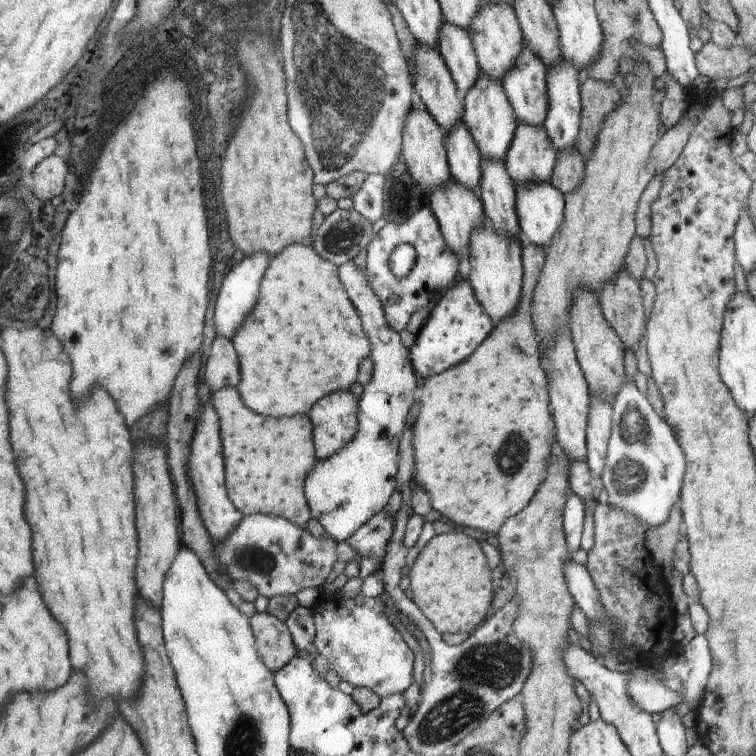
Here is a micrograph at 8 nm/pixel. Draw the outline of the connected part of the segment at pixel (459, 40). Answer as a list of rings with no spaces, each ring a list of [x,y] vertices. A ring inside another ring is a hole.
[[[444,20],[440,30],[438,49],[442,53],[451,76],[457,84],[460,100],[476,82],[481,68],[467,30]]]

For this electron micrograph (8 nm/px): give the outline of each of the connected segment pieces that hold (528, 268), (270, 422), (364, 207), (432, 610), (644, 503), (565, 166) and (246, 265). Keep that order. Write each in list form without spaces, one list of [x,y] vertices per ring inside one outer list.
[[[535,244],[523,248],[525,272],[519,310],[498,323],[492,334],[480,343],[478,350],[462,363],[425,379],[420,392],[418,419],[413,426],[414,479],[427,492],[433,510],[447,522],[490,534],[497,534],[506,520],[518,515],[534,498],[547,478],[551,448],[558,434],[553,414],[548,410],[548,390],[544,388],[549,384],[536,386],[532,382],[532,378],[540,378],[542,370],[538,368],[540,352],[530,322],[530,306],[543,269],[545,251]]]
[[[222,387],[212,392],[212,402],[216,412],[219,413],[222,429],[227,492],[235,507],[243,513],[243,516],[256,513],[282,516],[299,527],[306,526],[311,509],[304,494],[304,480],[318,460],[311,417],[306,414],[278,420],[261,415],[245,404],[240,392],[234,387]]]
[[[376,173],[374,176],[367,175],[366,180],[352,198],[353,208],[371,223],[383,216],[384,183],[385,176],[382,173]]]
[[[464,532],[433,536],[409,568],[412,601],[440,633],[472,630],[488,612],[492,600],[490,568],[474,537]]]
[[[630,377],[624,379],[622,390],[613,398],[613,403],[616,404],[616,428],[611,428],[606,468],[601,476],[609,504],[633,514],[649,526],[660,526],[678,504],[686,468],[684,454],[678,446],[675,432],[656,414],[646,395]]]
[[[575,148],[558,152],[554,174],[550,178],[552,186],[563,194],[572,192],[583,179],[584,165],[585,158]]]
[[[260,251],[256,254],[244,258],[238,266],[235,266],[226,274],[222,288],[219,290],[216,302],[214,320],[216,325],[216,335],[232,340],[236,334],[236,329],[242,324],[242,321],[249,315],[252,308],[255,307],[259,295],[259,286],[269,265],[269,256],[267,252]]]

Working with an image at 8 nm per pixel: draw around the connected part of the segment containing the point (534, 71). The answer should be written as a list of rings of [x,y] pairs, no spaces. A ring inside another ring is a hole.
[[[524,41],[516,68],[510,70],[501,82],[518,122],[542,125],[545,121],[548,102],[546,75],[543,60]]]

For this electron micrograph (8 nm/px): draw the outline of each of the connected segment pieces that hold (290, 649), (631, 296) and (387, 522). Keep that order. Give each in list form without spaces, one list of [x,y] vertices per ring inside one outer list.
[[[264,612],[250,617],[259,656],[273,672],[286,666],[298,649],[284,621]]]
[[[624,266],[622,274],[598,293],[607,323],[618,333],[624,348],[635,351],[647,326],[639,282]]]
[[[383,509],[363,525],[364,528],[360,528],[352,540],[345,541],[362,557],[375,556],[380,561],[384,560],[394,532],[395,517]]]

